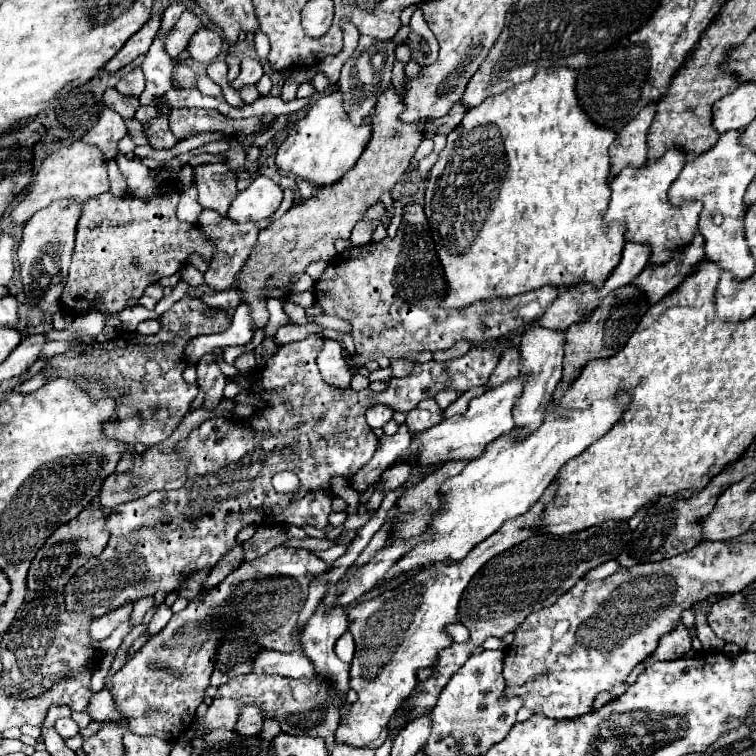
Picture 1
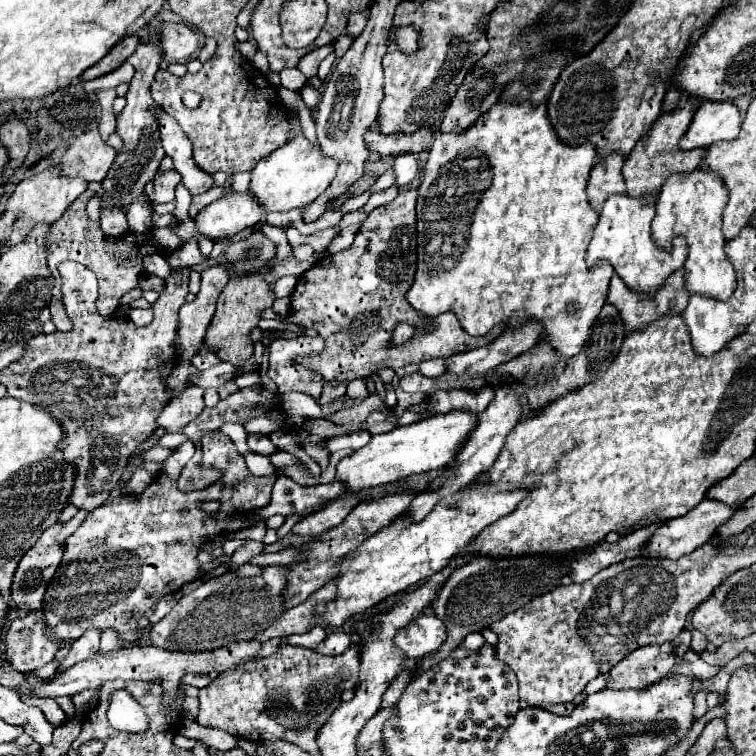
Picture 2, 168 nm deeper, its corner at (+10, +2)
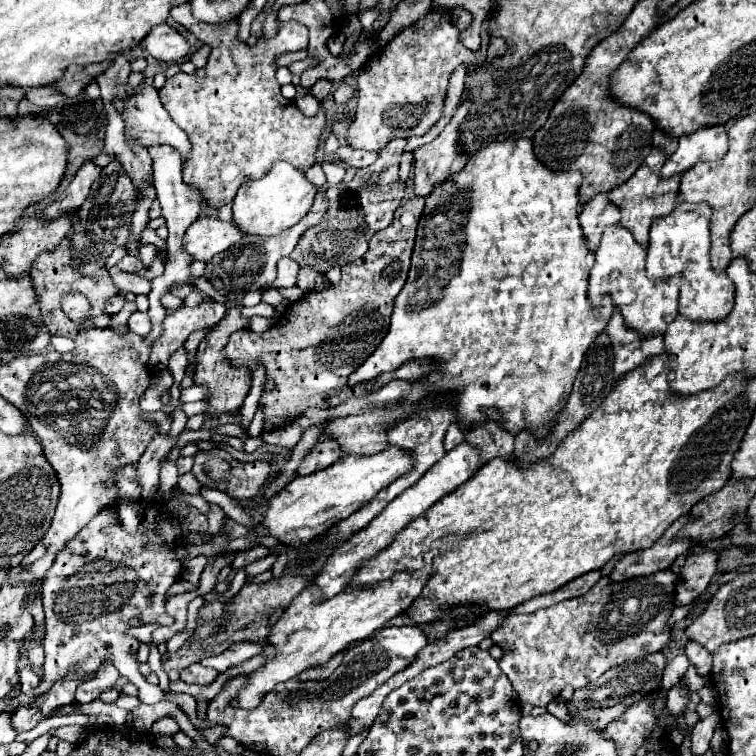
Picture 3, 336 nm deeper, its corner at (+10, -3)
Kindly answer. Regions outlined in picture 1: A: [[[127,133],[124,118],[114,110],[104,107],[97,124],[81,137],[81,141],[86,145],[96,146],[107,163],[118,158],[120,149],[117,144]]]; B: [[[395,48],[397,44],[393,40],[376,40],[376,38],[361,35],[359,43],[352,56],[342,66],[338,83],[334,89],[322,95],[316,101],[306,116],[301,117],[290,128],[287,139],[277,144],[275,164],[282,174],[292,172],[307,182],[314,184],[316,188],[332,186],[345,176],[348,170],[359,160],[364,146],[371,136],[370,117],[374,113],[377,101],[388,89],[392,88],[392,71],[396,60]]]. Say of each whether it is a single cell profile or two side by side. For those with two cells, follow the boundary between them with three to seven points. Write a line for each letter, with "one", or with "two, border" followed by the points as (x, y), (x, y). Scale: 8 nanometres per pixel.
A: one
B: two, border (333, 89), (341, 95), (343, 111), (354, 125), (369, 119)

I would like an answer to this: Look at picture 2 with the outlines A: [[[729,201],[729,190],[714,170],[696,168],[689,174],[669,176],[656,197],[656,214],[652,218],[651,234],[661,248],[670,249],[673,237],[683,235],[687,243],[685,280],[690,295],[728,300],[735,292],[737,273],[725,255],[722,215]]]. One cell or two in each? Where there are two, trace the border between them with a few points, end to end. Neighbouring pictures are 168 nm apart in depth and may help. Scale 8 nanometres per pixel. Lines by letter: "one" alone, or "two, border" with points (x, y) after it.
A: one

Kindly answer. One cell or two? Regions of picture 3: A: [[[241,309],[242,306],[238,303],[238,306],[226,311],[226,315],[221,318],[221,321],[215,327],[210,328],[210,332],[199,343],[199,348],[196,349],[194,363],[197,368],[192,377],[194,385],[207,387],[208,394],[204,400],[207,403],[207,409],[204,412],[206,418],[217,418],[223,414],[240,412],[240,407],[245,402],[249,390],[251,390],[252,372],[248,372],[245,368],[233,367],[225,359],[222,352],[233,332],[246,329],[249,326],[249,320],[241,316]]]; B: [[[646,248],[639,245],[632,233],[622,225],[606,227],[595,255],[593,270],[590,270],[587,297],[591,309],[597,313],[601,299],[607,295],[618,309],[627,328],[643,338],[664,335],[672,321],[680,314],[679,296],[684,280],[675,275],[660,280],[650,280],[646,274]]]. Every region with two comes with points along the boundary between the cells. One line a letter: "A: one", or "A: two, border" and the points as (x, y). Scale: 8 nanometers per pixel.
A: one
B: one

